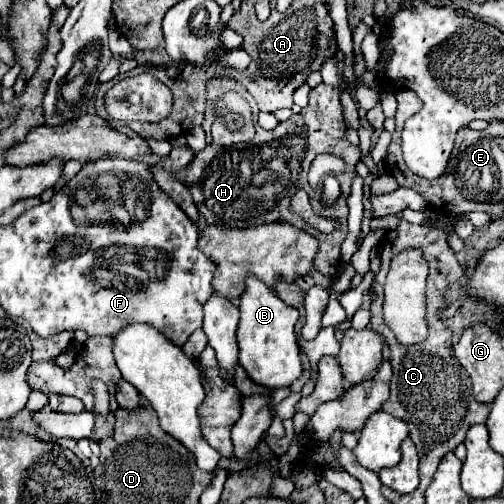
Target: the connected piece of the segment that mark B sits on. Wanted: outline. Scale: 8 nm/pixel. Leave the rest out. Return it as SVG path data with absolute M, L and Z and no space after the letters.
M248 276L246 288L240 296L240 324L238 324L238 346L240 346L240 366L248 376L270 390L290 386L302 374L302 362L298 354L294 324L300 318L300 312L284 304L276 292L262 284L262 280Z

